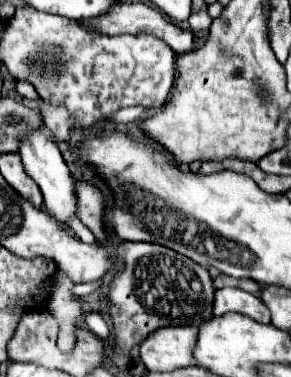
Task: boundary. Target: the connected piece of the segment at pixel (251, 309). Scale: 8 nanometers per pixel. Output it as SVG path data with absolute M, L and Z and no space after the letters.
M218 289L216 301L214 301L214 315L222 317L226 313L242 313L252 317L258 323L270 323L270 311L268 307L254 297L252 293L246 293L242 289Z

